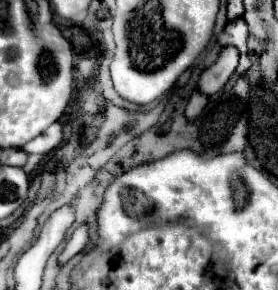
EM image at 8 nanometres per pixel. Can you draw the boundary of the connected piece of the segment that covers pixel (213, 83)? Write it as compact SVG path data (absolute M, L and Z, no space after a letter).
M222 50L216 64L212 64L208 70L202 72L198 82L198 92L208 98L220 92L228 82L228 78L232 76L232 72L236 70L236 62L238 62L236 50Z

